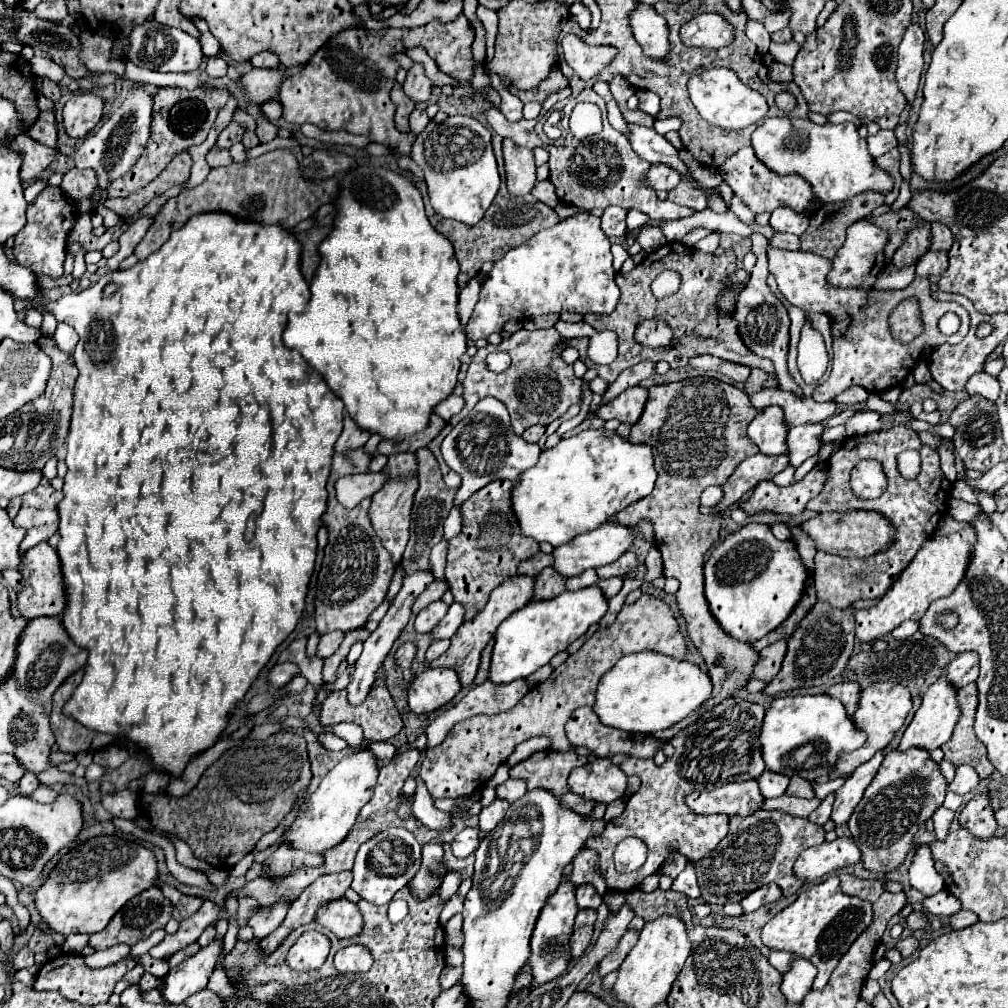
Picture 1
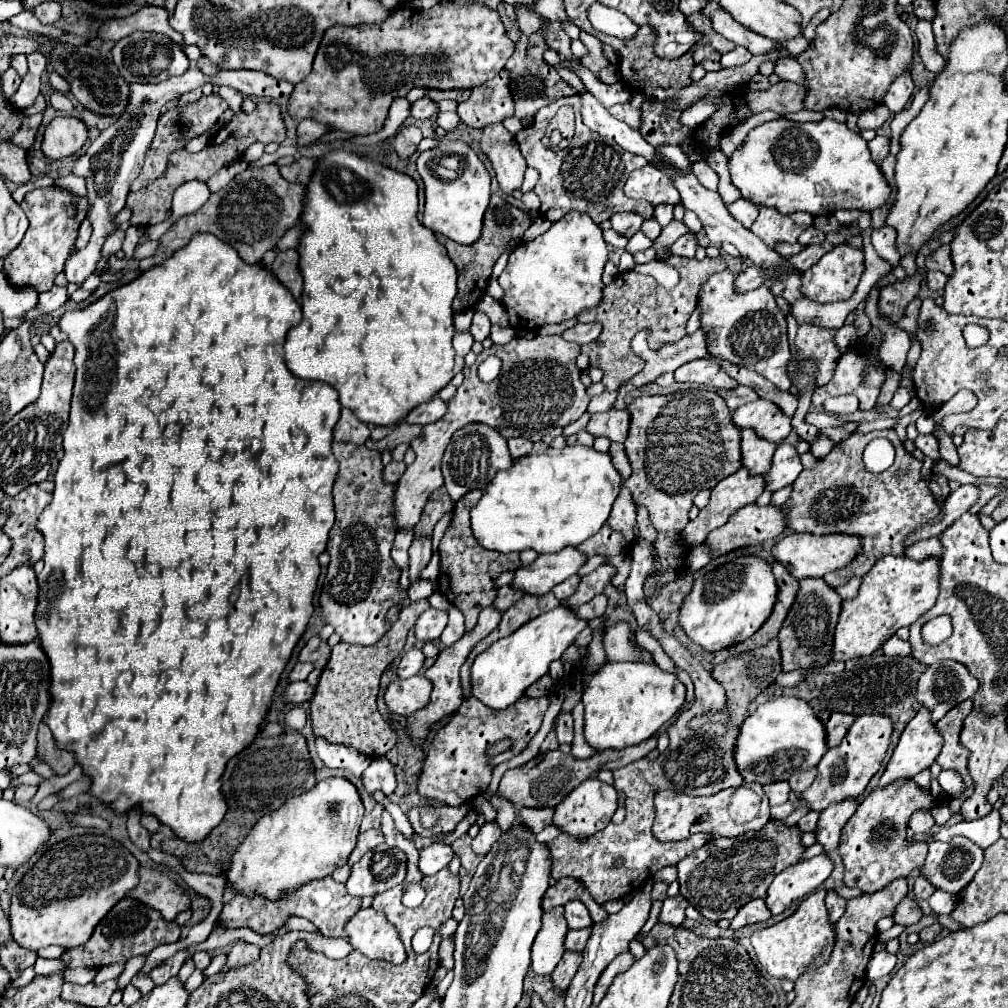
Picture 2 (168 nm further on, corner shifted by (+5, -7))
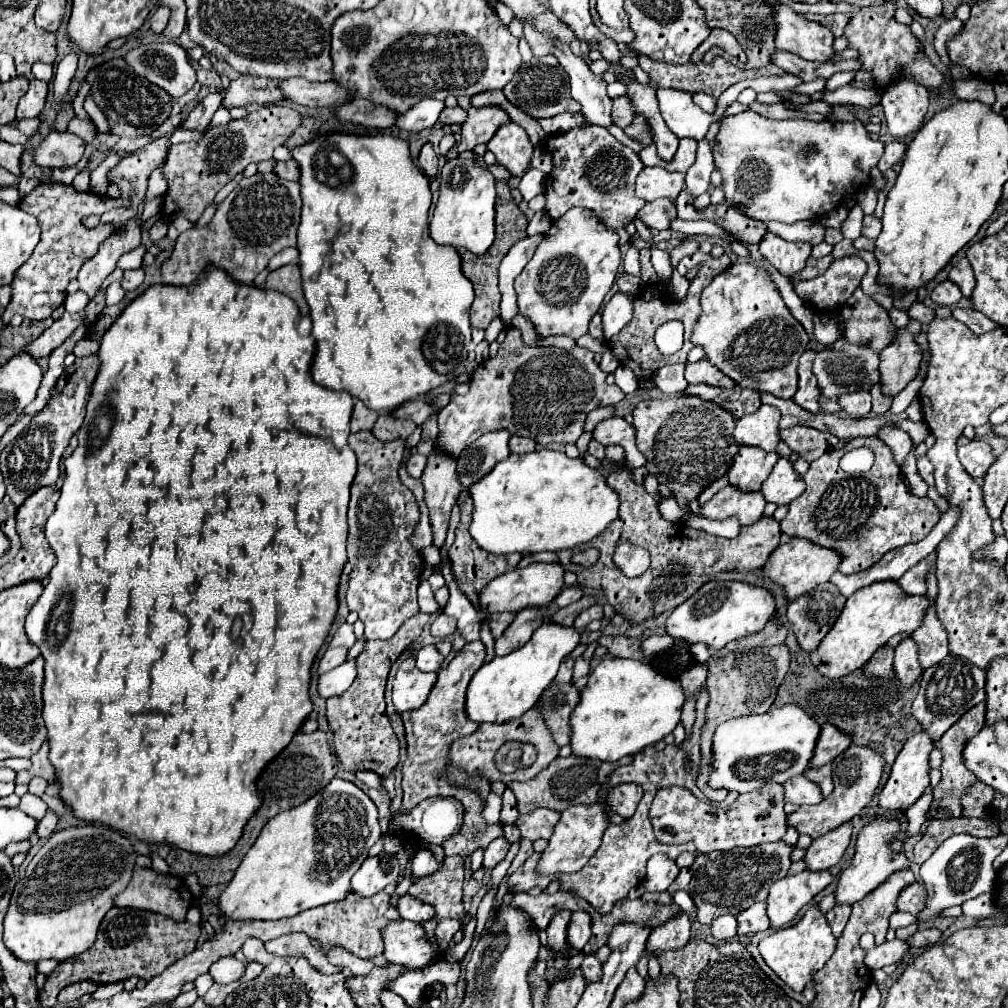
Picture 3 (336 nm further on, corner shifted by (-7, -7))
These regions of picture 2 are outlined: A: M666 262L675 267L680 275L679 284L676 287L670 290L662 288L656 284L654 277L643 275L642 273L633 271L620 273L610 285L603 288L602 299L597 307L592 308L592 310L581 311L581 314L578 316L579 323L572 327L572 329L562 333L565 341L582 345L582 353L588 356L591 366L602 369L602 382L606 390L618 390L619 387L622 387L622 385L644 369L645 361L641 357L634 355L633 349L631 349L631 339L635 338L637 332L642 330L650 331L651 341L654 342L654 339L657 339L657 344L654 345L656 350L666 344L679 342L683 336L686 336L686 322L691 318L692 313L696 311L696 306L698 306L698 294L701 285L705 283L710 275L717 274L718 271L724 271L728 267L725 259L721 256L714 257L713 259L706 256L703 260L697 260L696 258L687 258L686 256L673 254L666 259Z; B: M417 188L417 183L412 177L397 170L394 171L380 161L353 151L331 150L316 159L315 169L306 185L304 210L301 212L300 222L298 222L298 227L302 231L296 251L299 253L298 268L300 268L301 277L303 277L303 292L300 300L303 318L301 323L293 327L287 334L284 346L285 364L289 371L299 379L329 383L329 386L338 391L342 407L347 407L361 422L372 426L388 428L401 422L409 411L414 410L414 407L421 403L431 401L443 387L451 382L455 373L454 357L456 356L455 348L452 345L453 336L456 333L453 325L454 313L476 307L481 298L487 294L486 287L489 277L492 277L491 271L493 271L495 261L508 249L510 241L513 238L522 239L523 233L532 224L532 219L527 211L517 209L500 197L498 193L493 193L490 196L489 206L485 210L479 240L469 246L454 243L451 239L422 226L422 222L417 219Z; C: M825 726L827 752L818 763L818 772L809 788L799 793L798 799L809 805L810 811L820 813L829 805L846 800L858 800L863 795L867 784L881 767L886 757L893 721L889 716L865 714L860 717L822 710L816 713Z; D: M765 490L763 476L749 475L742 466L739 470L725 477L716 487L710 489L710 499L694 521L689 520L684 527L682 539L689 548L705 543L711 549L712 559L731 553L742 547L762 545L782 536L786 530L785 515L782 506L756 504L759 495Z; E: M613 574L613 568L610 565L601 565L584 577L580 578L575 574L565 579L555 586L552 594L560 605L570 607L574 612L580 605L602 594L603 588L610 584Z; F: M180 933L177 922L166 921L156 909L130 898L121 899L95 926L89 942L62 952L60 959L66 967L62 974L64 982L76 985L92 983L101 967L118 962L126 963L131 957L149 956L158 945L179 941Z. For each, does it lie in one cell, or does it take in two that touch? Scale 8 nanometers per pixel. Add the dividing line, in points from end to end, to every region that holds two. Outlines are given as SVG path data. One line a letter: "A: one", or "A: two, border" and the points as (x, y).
A: two, border (579, 322), (597, 321), (601, 324), (598, 336), (582, 346)
B: two, border (436, 234), (435, 236), (446, 249), (457, 274), (457, 292), (451, 303), (454, 312)
C: two, border (856, 718), (846, 731), (841, 742), (836, 746), (828, 748)
D: two, border (755, 504), (749, 503), (739, 508), (722, 525), (713, 528), (704, 537), (704, 542)
E: two, border (580, 578), (572, 594), (559, 601)
F: two, border (66, 968), (87, 967), (98, 969)

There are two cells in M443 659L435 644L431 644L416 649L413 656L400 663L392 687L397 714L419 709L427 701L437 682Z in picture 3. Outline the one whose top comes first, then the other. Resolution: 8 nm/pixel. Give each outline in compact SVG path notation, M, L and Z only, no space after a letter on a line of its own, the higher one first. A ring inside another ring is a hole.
M435 644L416 649L414 653L416 667L423 672L438 672L443 663L443 655L437 651Z
M414 656L402 661L398 668L392 687L392 700L397 714L419 709L437 682L437 672L421 671L416 667Z

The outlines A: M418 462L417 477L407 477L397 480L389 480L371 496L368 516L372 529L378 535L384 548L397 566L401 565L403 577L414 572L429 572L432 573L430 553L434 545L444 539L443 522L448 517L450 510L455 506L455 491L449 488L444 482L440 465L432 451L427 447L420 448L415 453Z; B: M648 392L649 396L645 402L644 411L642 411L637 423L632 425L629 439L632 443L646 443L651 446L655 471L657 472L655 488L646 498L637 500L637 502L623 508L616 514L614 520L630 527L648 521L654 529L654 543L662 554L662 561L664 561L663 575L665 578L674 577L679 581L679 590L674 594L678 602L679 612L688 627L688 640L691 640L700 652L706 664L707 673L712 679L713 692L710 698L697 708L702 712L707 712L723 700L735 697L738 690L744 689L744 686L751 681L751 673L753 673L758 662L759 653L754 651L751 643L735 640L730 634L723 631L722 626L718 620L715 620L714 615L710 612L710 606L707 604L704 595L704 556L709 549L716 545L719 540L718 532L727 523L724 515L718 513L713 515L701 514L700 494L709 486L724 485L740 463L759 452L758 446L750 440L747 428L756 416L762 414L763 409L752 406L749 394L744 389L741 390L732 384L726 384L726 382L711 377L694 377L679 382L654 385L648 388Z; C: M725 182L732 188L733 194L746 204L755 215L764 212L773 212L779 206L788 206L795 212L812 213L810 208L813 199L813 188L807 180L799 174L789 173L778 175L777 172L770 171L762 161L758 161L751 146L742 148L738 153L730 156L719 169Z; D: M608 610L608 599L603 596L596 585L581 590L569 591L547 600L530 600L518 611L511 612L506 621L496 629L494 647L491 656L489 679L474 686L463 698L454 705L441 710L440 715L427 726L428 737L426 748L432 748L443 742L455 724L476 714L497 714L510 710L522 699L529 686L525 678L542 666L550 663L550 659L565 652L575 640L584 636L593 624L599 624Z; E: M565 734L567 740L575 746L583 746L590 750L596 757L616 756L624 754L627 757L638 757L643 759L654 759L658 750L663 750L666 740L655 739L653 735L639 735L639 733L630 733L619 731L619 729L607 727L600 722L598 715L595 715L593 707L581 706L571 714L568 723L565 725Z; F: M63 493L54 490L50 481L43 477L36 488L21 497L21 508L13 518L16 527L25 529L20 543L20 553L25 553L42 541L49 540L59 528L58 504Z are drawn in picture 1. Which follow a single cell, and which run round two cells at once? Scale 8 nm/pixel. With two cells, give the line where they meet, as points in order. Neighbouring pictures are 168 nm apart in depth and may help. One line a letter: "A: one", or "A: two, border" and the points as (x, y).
A: two, border (417, 478), (418, 485), (413, 494), (409, 515), (409, 537), (402, 552), (401, 564)
B: one
C: one
D: two, border (523, 679), (518, 678), (508, 683), (488, 681)
E: one
F: one

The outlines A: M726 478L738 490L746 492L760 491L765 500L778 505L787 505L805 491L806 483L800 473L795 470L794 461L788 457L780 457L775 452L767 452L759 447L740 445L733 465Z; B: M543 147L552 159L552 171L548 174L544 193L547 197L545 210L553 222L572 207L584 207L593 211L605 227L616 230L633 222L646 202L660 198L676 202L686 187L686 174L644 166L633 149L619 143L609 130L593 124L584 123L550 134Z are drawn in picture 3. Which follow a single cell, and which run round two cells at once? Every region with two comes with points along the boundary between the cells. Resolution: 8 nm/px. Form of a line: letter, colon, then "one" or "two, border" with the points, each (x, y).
A: two, border (780, 457), (762, 481), (760, 490)
B: two, border (644, 166), (636, 175), (634, 192), (645, 202)

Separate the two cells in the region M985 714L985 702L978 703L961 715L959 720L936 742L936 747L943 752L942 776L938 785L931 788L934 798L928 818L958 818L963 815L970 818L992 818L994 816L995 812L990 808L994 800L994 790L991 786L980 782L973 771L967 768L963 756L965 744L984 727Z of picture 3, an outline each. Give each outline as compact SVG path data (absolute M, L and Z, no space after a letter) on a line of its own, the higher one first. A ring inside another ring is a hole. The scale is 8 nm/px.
M985 702L978 703L975 707L972 707L972 709L969 709L969 711L961 715L959 720L955 722L948 731L945 731L945 734L936 742L936 747L943 752L943 762L941 766L942 776L938 785L931 788L934 798L928 818L958 818L963 816L962 799L972 785L980 782L977 776L973 774L973 771L965 765L963 751L968 740L977 735L977 732L981 731L984 727L985 714Z
M982 782L972 785L962 799L962 814L970 818L992 818L995 814L990 808L993 796L994 790L991 786Z

